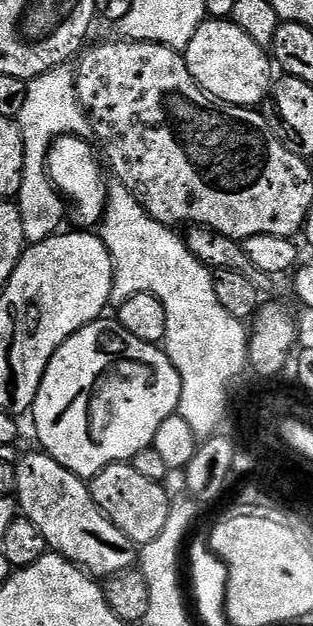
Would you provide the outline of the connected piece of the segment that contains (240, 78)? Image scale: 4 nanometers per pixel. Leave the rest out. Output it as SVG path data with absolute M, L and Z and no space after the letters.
M206 18L195 29L195 37L183 48L183 54L191 77L195 77L197 84L217 102L252 108L261 105L257 103L264 99L266 102L274 78L270 56L266 48L255 45L255 41L229 19Z

